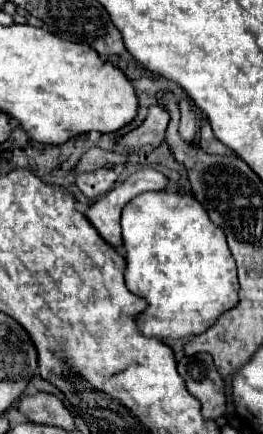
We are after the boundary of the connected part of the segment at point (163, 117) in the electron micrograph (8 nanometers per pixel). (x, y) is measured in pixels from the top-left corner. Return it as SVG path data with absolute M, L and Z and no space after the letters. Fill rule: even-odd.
M154 105L148 111L148 119L136 127L134 131L130 131L128 135L124 135L118 141L118 147L124 147L128 151L136 151L136 149L146 149L146 147L158 147L164 143L166 139L166 127L168 127L170 115L166 109Z

